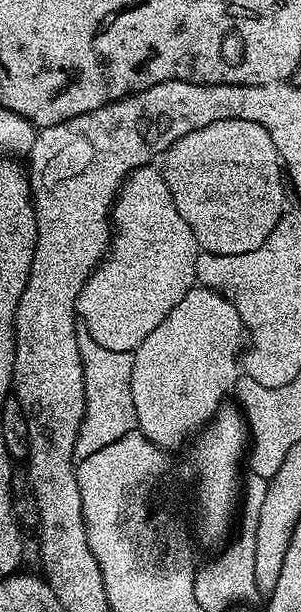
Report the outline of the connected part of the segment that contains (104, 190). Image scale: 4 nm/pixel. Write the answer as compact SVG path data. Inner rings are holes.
M170 80L149 86L149 90L135 92L123 100L114 100L112 104L106 104L77 118L69 118L48 128L39 128L29 153L31 202L35 205L37 232L43 232L43 236L51 236L51 232L67 236L71 263L77 265L81 272L91 272L109 251L113 235L110 214L115 207L115 197L119 195L119 185L133 170L146 164L158 165L171 141L176 142L181 134L189 131L187 108L191 108L191 102L207 100L211 100L211 84Z

